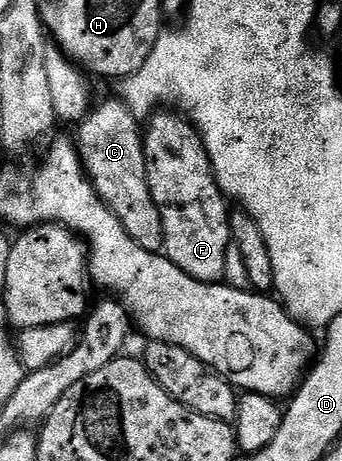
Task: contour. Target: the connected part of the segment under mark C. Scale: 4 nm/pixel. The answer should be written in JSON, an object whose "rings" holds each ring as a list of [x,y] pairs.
{"rings":[[[118,97],[108,102],[92,105],[87,117],[78,123],[79,138],[77,149],[83,168],[87,171],[93,188],[107,203],[107,207],[121,220],[125,232],[133,236],[133,240],[141,248],[154,254],[163,250],[165,228],[161,224],[161,212],[157,204],[153,204],[153,196],[149,192],[147,173],[145,172],[145,152],[143,151],[143,135],[140,119]]]}

